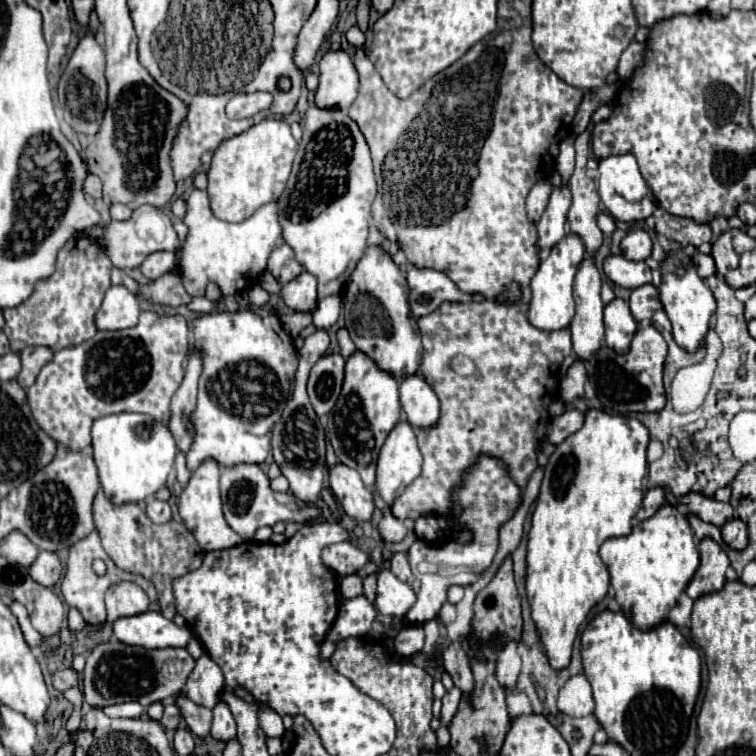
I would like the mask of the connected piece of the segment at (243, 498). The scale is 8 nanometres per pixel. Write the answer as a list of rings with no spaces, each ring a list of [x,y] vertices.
[[[237,464],[237,466],[225,468],[221,472],[221,500],[223,500],[223,512],[227,518],[227,524],[245,542],[253,540],[257,528],[273,526],[281,520],[283,522],[295,522],[297,514],[301,514],[301,512],[303,512],[303,522],[321,516],[319,508],[307,506],[305,502],[297,502],[297,498],[291,494],[273,492],[269,486],[269,476],[263,472],[263,468],[259,464]]]

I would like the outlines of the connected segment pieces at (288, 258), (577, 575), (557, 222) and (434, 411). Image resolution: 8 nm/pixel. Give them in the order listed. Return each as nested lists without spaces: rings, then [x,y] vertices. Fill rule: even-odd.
[[[283,244],[279,248],[275,248],[269,256],[269,262],[267,262],[267,270],[283,284],[291,282],[293,278],[297,278],[301,272],[303,272],[303,266],[299,266],[299,262],[295,260],[293,256],[293,250],[291,246]]]
[[[591,408],[585,414],[583,428],[567,436],[555,448],[545,466],[545,478],[527,540],[525,588],[531,604],[533,622],[553,670],[563,670],[565,666],[569,666],[579,626],[583,624],[591,608],[599,604],[609,590],[609,570],[599,558],[599,548],[607,538],[627,536],[631,532],[631,522],[643,502],[641,480],[647,474],[647,444],[649,430],[637,418],[611,416]]]
[[[565,186],[553,188],[549,206],[547,206],[547,210],[543,212],[543,216],[541,216],[539,224],[537,224],[537,236],[539,236],[537,246],[539,246],[539,250],[553,248],[565,236],[563,224],[565,224],[569,206],[571,206],[569,188],[565,188]]]
[[[421,374],[405,376],[399,384],[401,408],[415,428],[433,426],[439,420],[439,398]]]

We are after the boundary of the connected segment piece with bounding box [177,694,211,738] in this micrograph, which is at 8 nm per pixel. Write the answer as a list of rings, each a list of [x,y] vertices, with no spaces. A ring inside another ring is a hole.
[[[183,694],[177,698],[177,706],[181,710],[181,716],[187,722],[187,728],[199,736],[205,738],[209,736],[209,728],[211,728],[211,710],[205,706],[199,706],[195,702],[191,702],[189,698],[185,698]]]

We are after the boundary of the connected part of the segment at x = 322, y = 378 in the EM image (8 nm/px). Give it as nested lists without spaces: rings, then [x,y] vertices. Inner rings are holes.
[[[325,354],[309,372],[307,394],[319,416],[327,414],[337,402],[343,384],[343,366],[345,360],[341,354]]]

